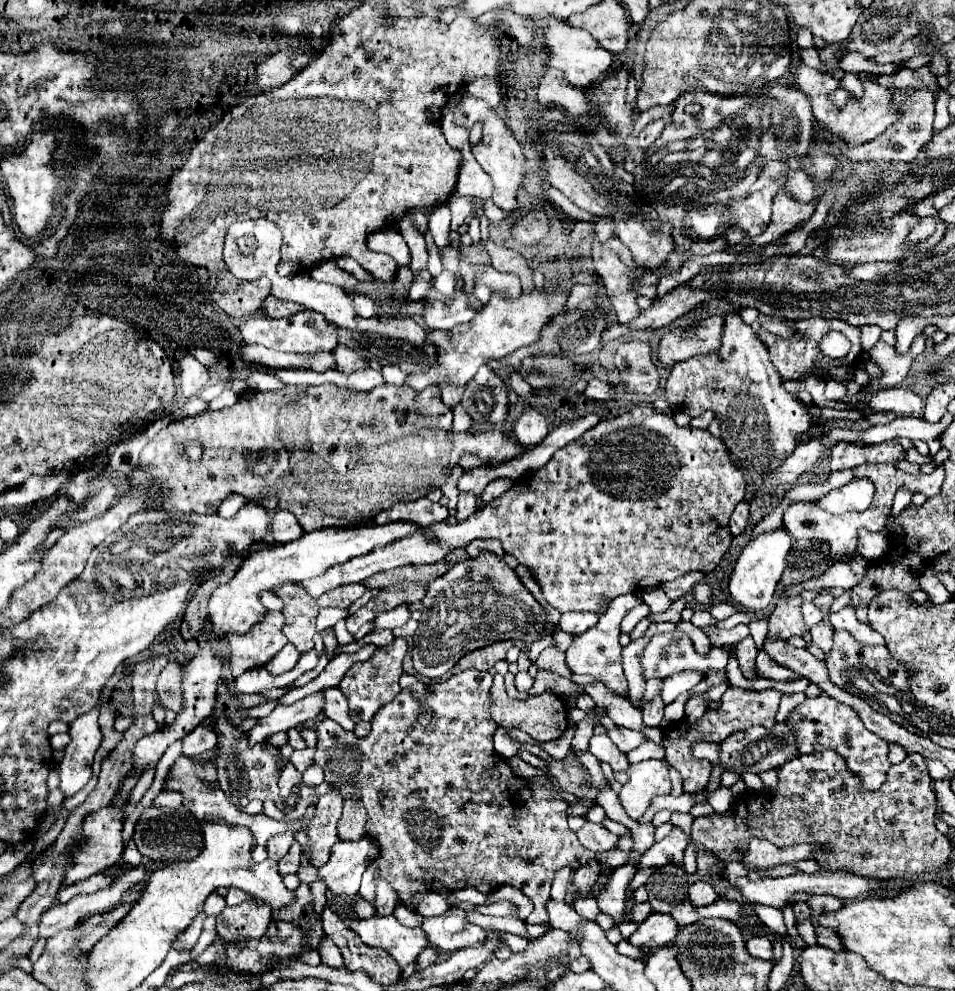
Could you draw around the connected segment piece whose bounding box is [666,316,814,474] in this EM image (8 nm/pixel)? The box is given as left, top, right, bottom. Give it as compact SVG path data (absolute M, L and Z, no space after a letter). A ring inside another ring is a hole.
M728 316L728 324L724 326L724 348L720 352L700 354L696 358L674 364L666 382L666 398L670 404L678 400L678 410L688 412L690 416L700 416L704 410L718 412L722 416L722 440L728 444L732 456L740 462L742 468L758 474L780 466L784 458L796 448L798 436L806 434L814 426L812 416L800 406L796 396L782 386L780 374L770 362L764 344L754 336L752 328L742 322L740 316Z

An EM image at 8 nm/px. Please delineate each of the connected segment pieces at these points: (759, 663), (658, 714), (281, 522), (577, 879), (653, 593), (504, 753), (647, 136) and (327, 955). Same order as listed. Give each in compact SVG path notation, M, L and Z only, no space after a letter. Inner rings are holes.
M764 644L757 655L756 667L759 676L766 679L788 682L803 678L800 674L777 664L768 654L764 654Z
M656 696L652 702L648 702L642 708L642 714L644 714L644 724L646 726L660 726L660 722L664 718L664 702L662 702L662 698Z
M276 510L272 514L270 520L270 532L274 536L276 542L284 544L284 542L292 542L296 538L300 538L304 534L304 530L300 528L298 520L292 516L292 512L288 510Z
M590 860L588 866L582 866L578 870L574 870L574 898L578 898L580 894L584 892L590 892L590 888L596 884L600 876L600 866L598 866L598 860Z
M654 588L642 594L642 600L652 608L652 612L664 612L670 606L670 598L664 594L662 588Z
M498 728L498 732L494 734L494 748L502 758L510 758L514 754L520 754L520 742L510 740L504 732L504 728Z
M670 116L656 118L656 120L648 122L648 126L646 126L646 128L640 132L640 136L638 136L638 146L640 146L642 150L646 150L646 148L664 132L664 128L666 128L670 122L672 122Z
M330 936L322 938L322 942L318 944L318 952L320 952L322 964L326 964L330 968L344 968L344 958L340 954L340 948L332 942Z

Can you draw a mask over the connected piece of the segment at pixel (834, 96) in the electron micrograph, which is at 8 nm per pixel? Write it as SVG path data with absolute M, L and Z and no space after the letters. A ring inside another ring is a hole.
M838 88L838 90L834 90L828 98L830 98L830 102L834 104L834 108L840 110L840 108L844 108L844 106L850 102L850 92L848 92L846 88Z

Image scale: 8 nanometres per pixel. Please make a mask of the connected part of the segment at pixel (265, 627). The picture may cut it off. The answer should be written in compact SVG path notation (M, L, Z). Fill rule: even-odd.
M268 610L260 622L244 636L228 636L230 644L230 668L234 676L240 676L246 670L264 666L272 660L288 642L282 634L284 616L280 612Z

